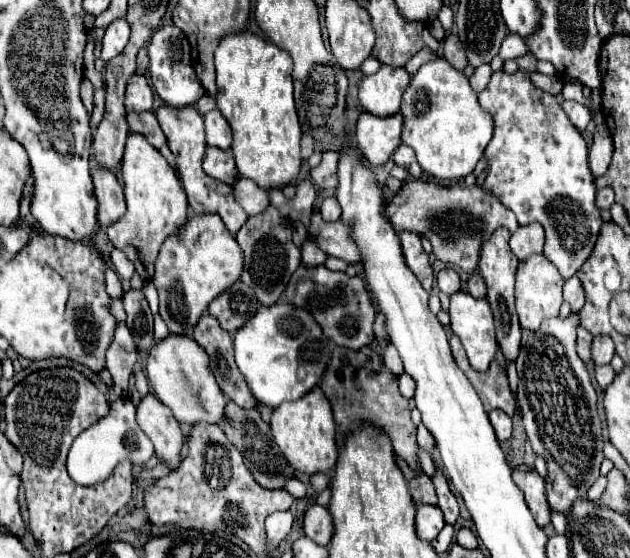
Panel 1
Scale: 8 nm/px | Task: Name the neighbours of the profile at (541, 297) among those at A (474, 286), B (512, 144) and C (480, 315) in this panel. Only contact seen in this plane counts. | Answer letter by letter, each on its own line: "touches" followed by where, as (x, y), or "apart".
A: apart
B: touches (554, 266)
C: apart

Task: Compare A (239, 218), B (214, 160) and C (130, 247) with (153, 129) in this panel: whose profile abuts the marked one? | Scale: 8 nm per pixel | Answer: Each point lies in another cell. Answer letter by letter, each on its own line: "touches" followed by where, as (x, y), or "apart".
A: touches (160, 127)
B: apart
C: touches (146, 139)

